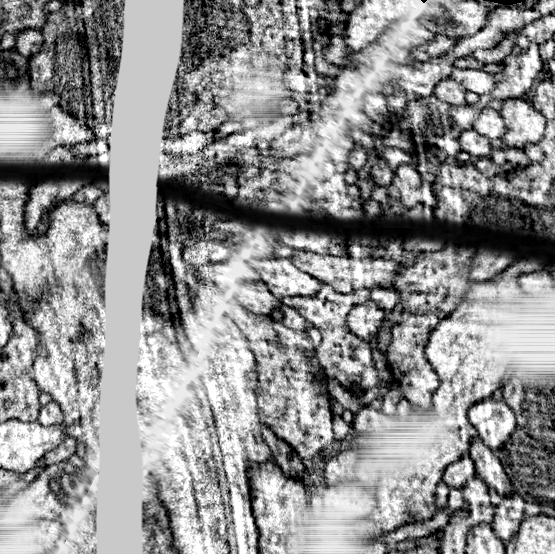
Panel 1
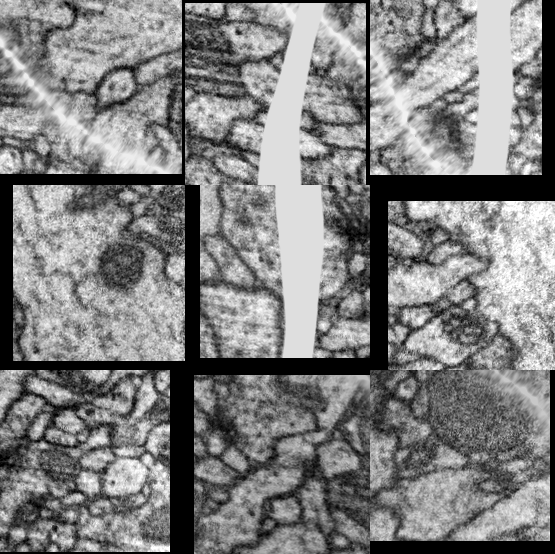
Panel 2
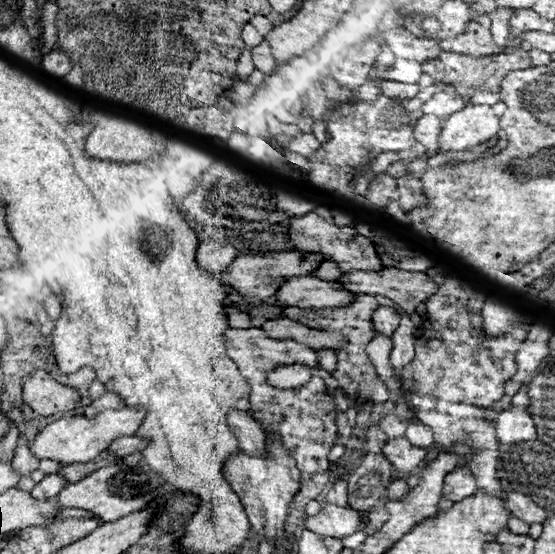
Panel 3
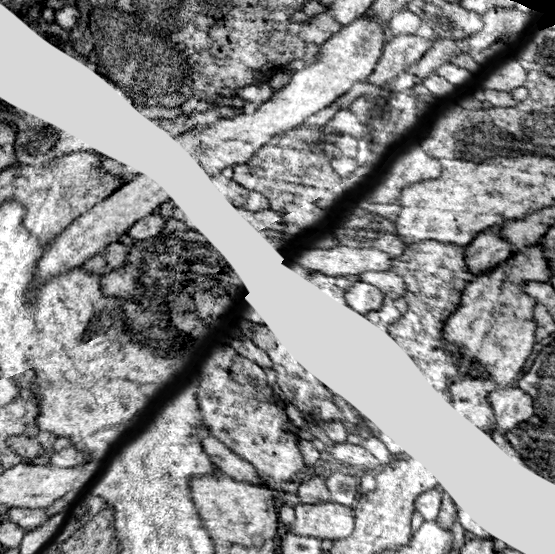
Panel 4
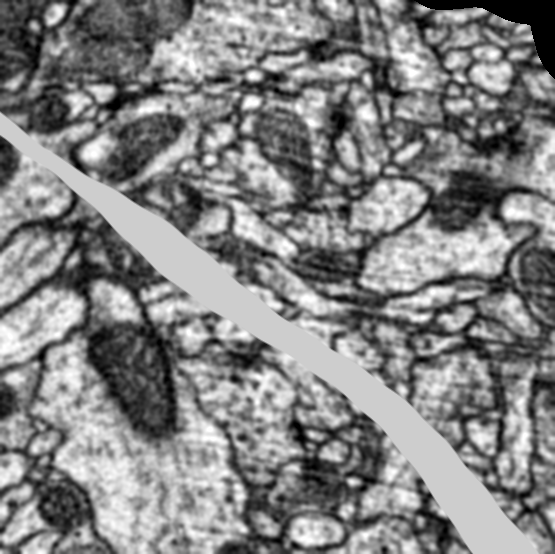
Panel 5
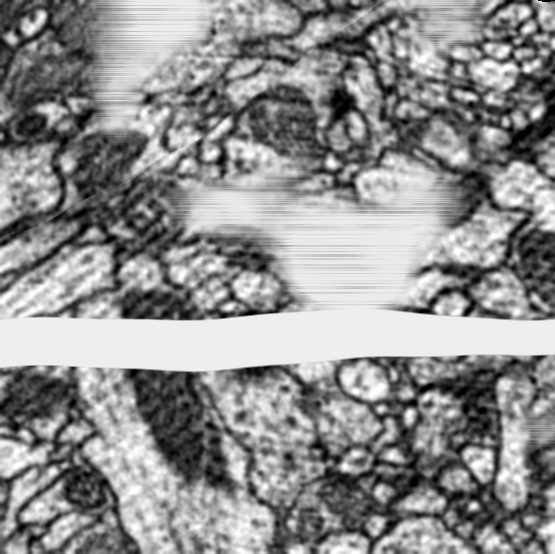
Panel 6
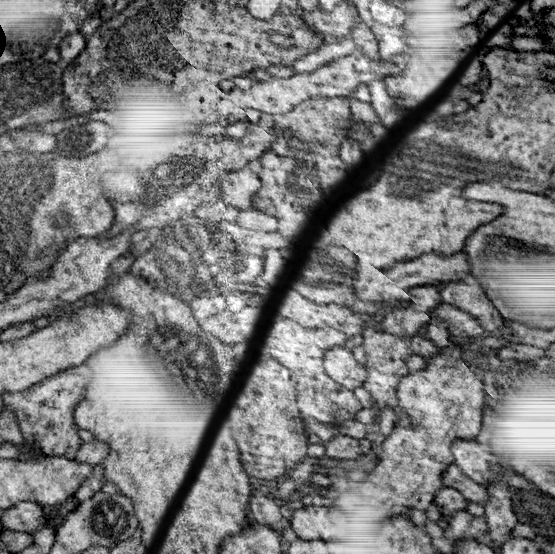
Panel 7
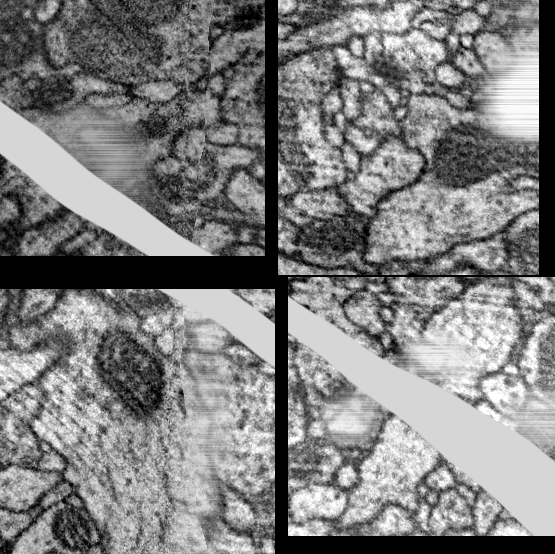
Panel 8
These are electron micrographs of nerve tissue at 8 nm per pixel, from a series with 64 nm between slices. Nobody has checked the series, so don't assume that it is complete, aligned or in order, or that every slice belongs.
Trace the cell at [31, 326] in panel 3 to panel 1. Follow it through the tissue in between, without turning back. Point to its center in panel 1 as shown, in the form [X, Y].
[3, 387]

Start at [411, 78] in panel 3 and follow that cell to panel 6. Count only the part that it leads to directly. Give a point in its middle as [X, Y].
[503, 49]

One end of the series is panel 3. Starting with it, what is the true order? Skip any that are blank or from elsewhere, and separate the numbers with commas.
3, 2, 4, 1, 8, 7, 5, 6

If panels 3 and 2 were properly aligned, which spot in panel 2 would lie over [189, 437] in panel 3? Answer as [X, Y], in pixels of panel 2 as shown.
[531, 284]

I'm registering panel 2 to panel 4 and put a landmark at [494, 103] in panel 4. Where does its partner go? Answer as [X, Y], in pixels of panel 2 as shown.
[122, 505]

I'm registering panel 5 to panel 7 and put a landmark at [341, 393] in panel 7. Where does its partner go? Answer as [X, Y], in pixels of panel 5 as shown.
[333, 400]

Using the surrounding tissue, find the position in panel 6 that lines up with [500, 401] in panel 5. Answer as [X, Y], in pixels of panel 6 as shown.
[498, 428]

